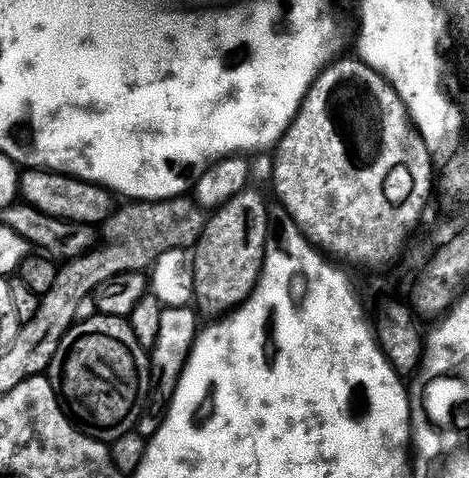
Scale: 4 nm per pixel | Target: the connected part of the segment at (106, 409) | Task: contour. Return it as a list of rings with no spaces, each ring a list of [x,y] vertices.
[[[93,316],[87,321],[82,319],[71,325],[52,359],[48,376],[58,401],[71,423],[81,433],[87,433],[88,436],[95,437],[97,441],[113,443],[116,439],[120,439],[120,435],[131,432],[142,417],[142,411],[146,407],[146,396],[152,392],[150,354],[136,339],[127,318]]]

